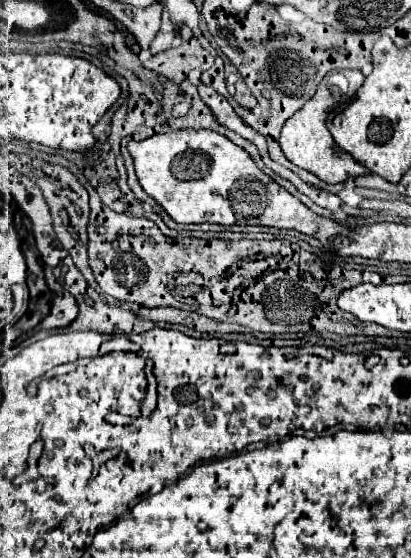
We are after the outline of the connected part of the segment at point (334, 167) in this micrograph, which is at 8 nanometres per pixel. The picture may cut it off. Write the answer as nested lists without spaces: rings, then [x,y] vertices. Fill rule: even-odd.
[[[343,69],[343,71],[333,71],[333,73],[329,73],[321,81],[321,85],[317,87],[317,93],[291,119],[287,119],[287,123],[281,131],[281,149],[287,155],[287,159],[291,159],[291,163],[295,163],[297,167],[311,171],[313,175],[317,175],[319,179],[323,179],[327,183],[343,183],[349,177],[365,175],[369,171],[335,143],[335,139],[331,137],[331,133],[327,129],[327,117],[329,117],[329,109],[333,109],[339,103],[347,103],[357,93],[357,89],[363,85],[365,77],[359,69]],[[333,73],[343,73],[347,77],[347,91],[345,93],[329,87],[327,79]]]

